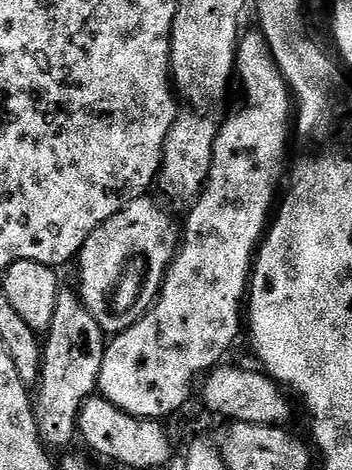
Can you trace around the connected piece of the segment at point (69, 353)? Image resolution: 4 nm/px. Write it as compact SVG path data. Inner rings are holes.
M62 289L58 292L50 329L45 332L41 344L42 374L38 376L36 384L38 392L35 390L32 395L34 416L42 443L54 453L65 452L69 448L66 446L78 435L78 417L84 401L91 399L98 391L100 365L104 365L108 342L108 336L96 317L88 313L81 298L71 291Z

